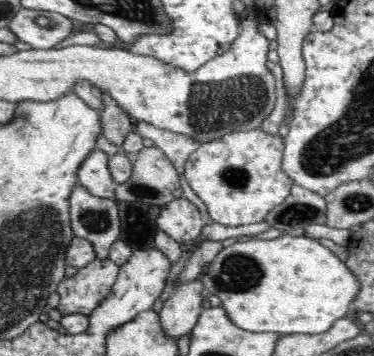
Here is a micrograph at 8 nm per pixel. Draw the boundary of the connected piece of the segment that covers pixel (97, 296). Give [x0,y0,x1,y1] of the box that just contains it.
[55,257,120,315]

